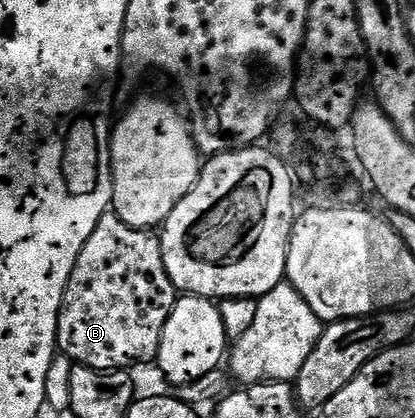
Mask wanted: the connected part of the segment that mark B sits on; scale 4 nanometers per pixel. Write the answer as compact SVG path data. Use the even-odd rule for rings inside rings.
M109 211L98 227L94 227L94 235L86 239L86 247L82 247L82 255L78 255L78 263L74 263L58 319L56 344L59 352L71 362L91 369L128 371L133 367L147 366L155 362L160 350L162 327L166 319L170 319L170 311L177 300L178 290L164 266L159 236L131 229L115 212Z

